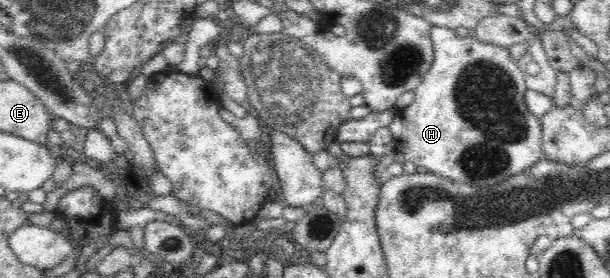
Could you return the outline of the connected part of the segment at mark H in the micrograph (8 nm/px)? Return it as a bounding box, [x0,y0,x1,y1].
[389,27,542,187]

